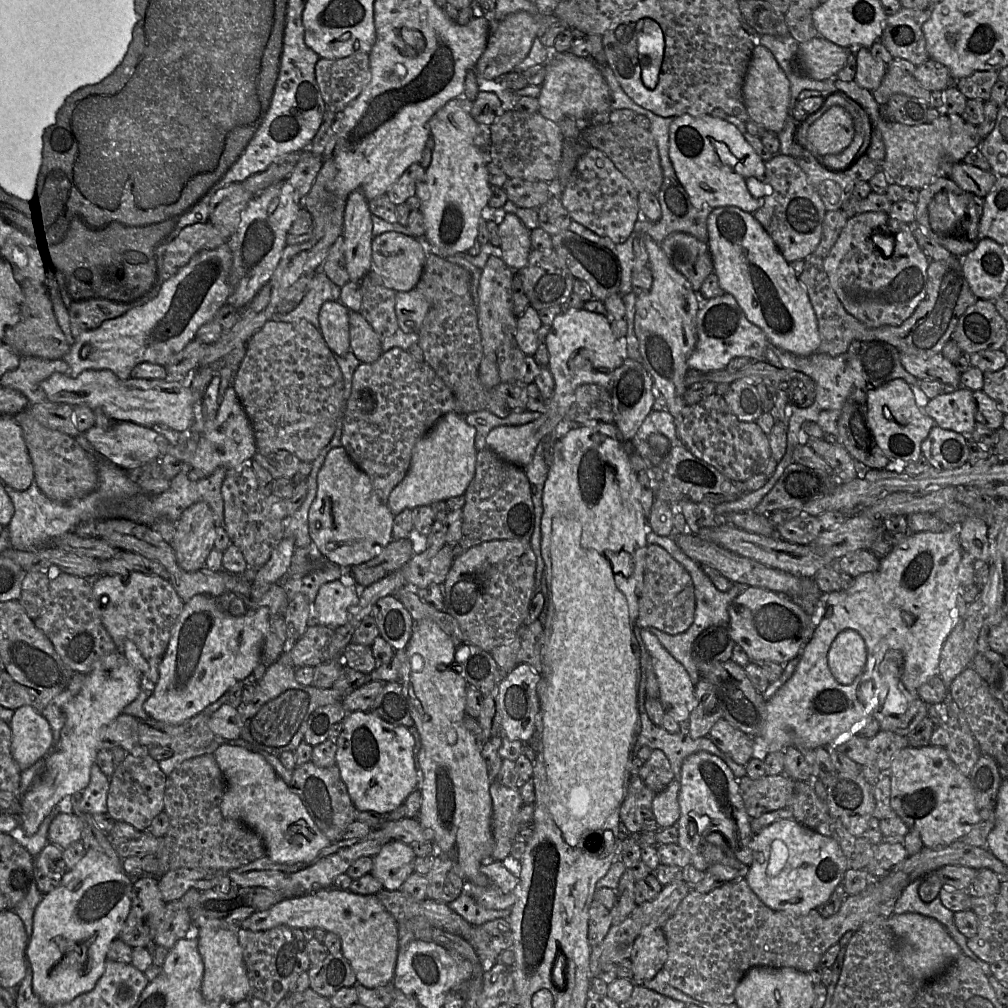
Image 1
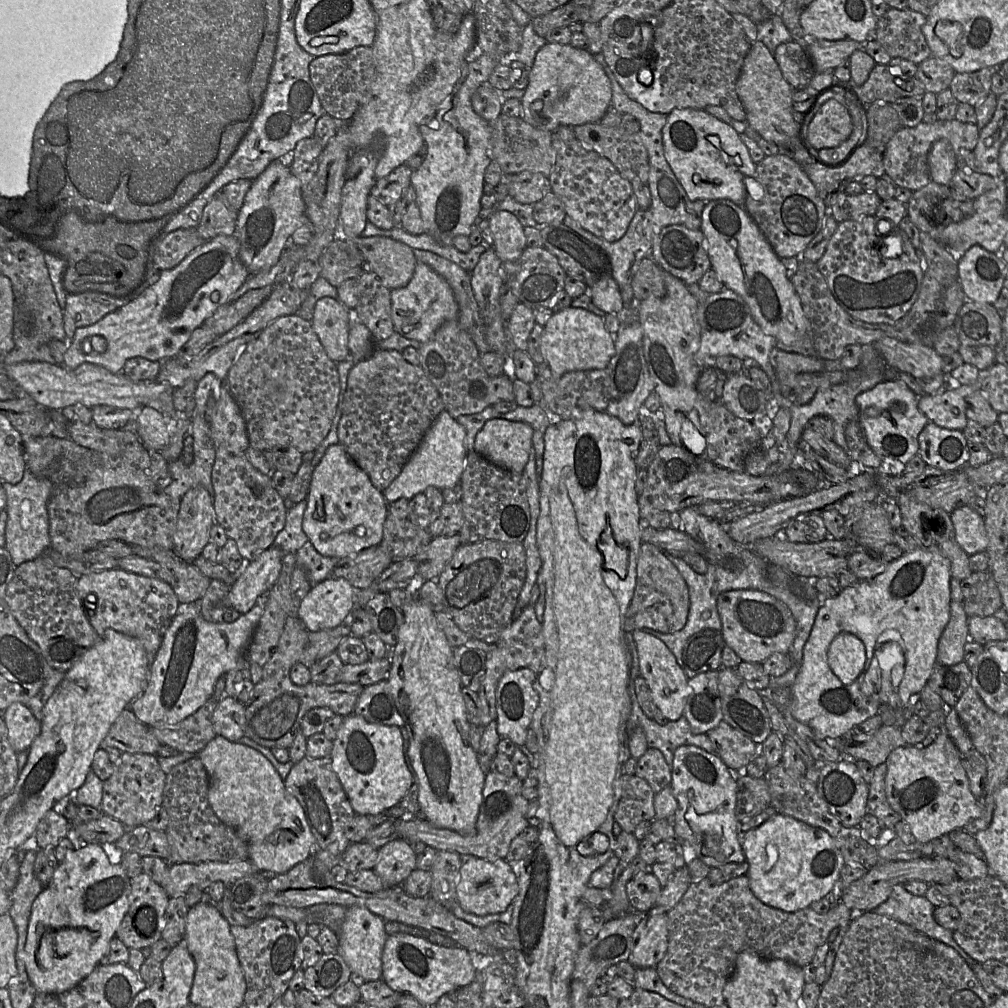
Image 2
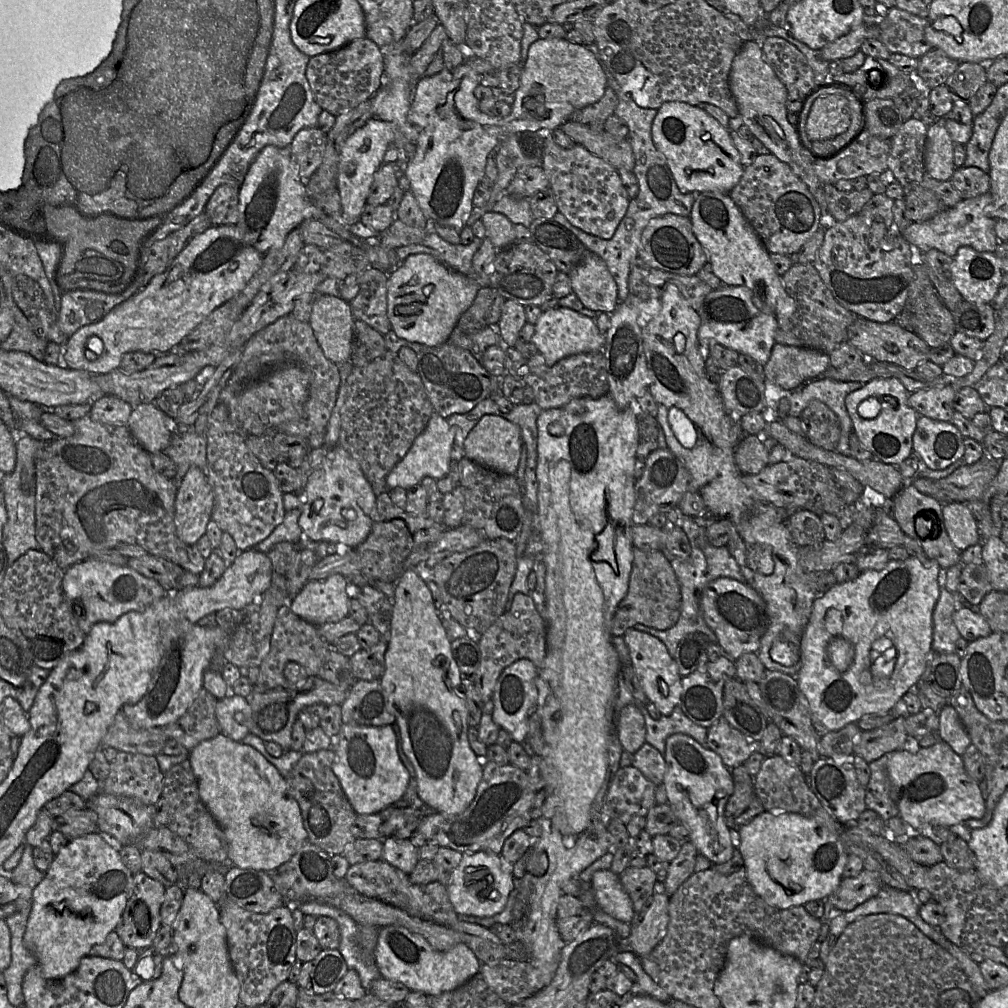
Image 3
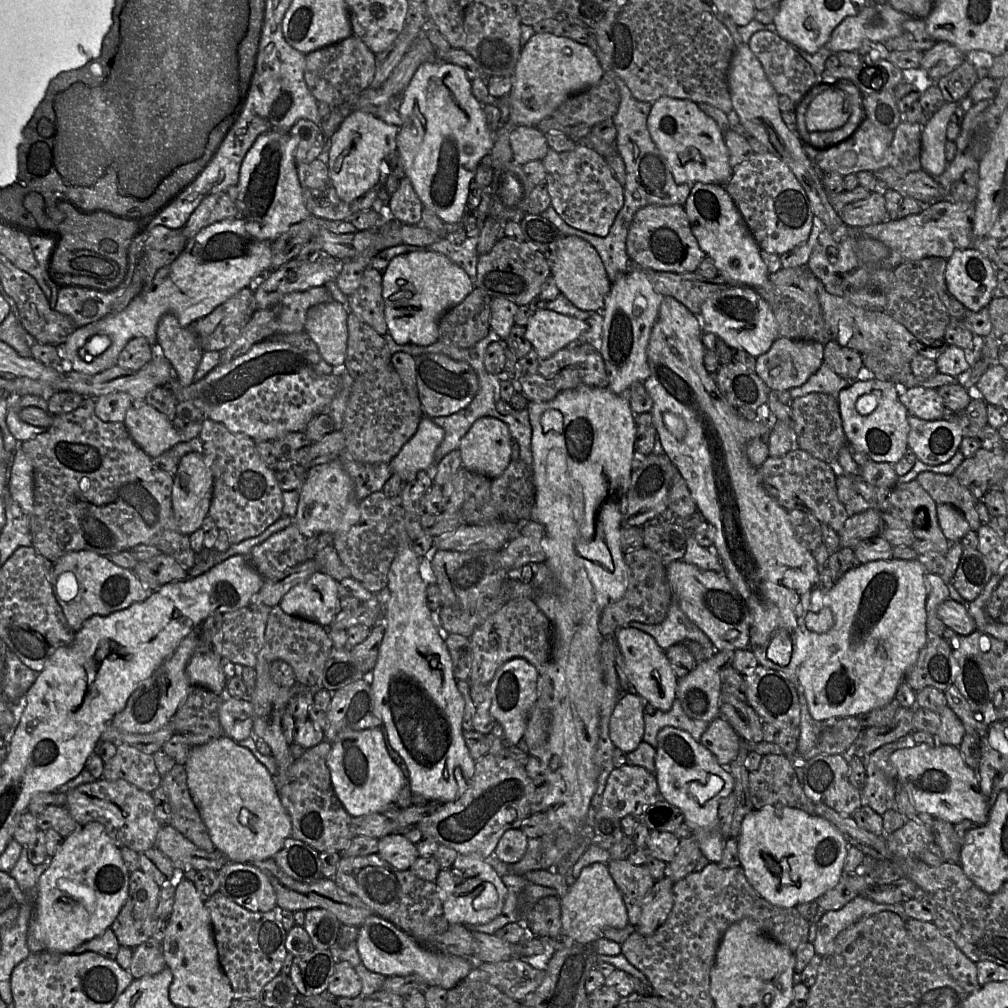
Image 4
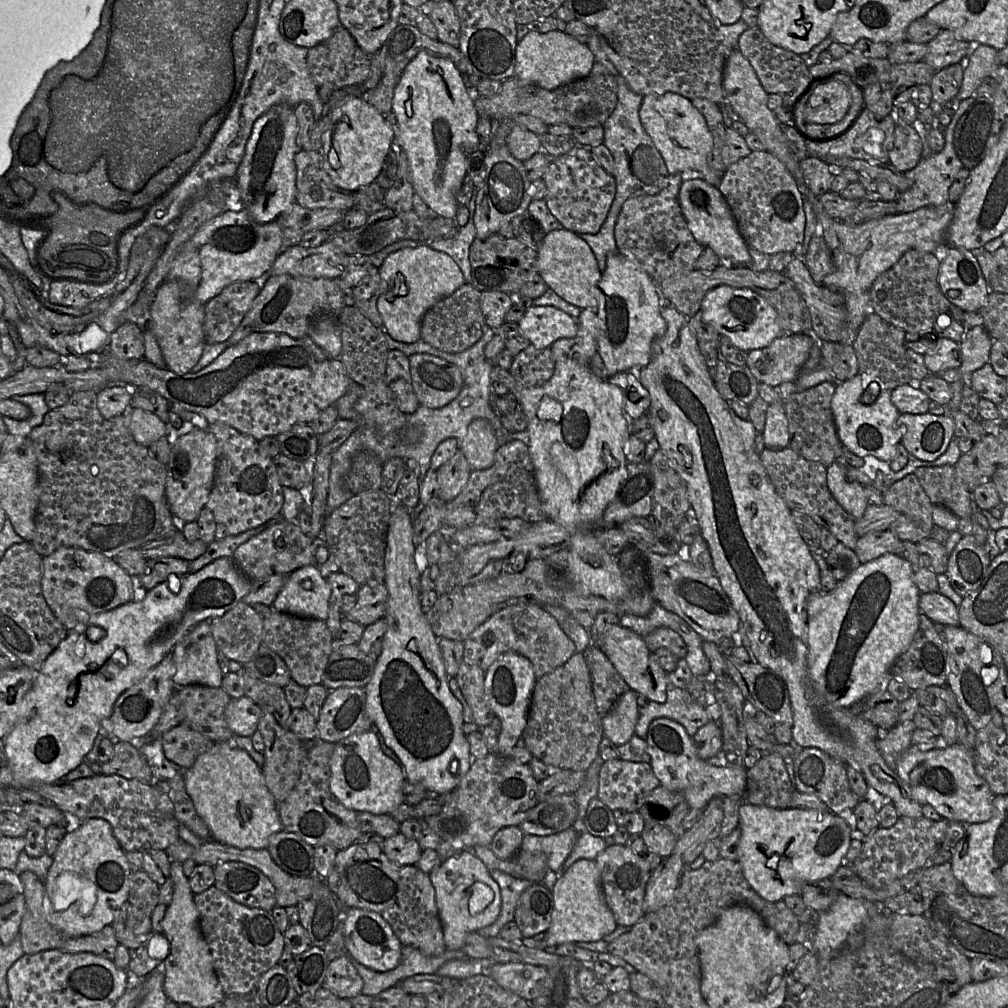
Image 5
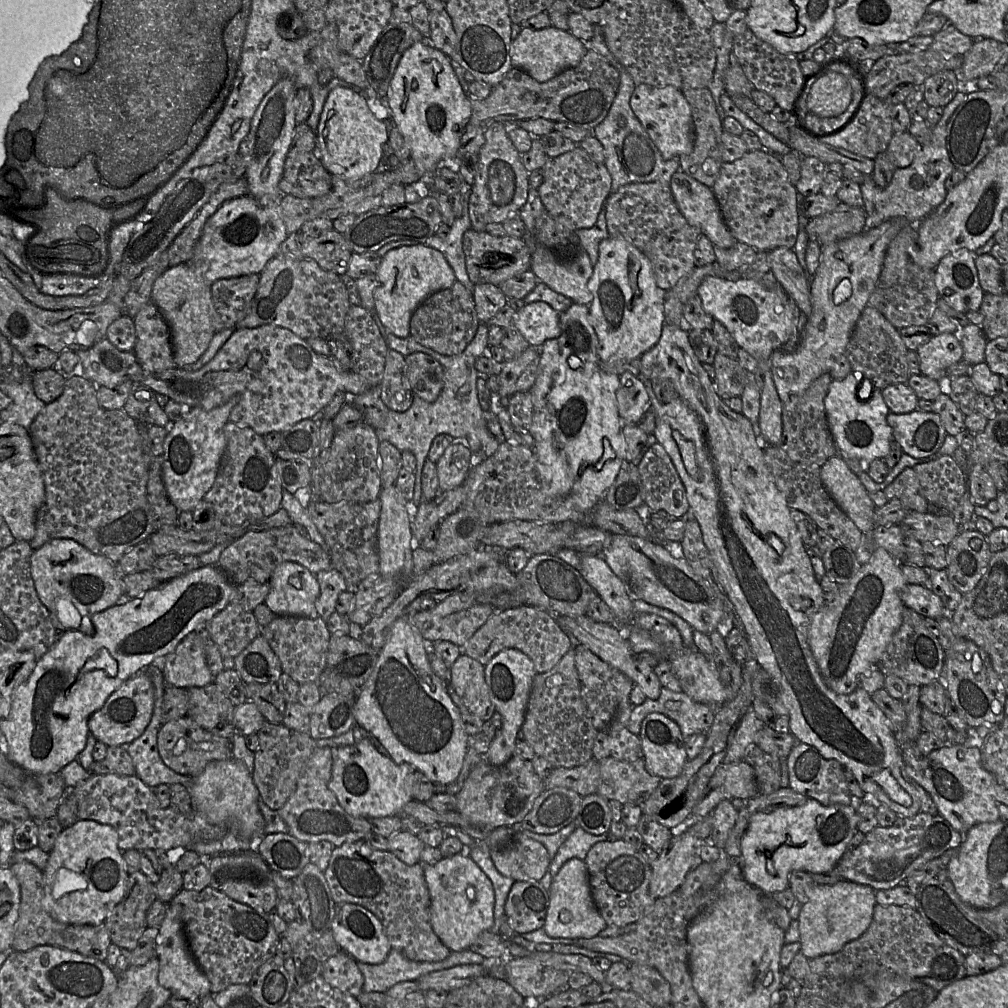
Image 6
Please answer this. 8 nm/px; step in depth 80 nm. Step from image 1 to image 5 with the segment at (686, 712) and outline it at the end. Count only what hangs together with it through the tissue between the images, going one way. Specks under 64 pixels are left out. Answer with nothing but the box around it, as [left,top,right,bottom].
[595,625,669,702]

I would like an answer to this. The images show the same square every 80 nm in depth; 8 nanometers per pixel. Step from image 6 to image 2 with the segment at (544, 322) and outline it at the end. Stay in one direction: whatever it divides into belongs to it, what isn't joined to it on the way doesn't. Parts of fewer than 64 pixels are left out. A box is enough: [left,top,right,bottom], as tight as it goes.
[540,306,615,380]

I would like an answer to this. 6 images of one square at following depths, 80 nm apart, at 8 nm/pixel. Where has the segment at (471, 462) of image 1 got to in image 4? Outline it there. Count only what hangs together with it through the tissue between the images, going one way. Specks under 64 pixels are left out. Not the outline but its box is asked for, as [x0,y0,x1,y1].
[390,416,444,482]

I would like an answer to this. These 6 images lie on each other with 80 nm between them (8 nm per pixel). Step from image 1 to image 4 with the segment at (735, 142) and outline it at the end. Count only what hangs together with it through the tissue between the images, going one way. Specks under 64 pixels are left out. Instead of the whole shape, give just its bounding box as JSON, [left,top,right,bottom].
[647,98,733,186]

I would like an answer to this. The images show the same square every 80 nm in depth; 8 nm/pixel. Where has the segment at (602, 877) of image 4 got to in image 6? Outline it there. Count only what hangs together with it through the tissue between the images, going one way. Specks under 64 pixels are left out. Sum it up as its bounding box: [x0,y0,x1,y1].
[543,859,608,940]

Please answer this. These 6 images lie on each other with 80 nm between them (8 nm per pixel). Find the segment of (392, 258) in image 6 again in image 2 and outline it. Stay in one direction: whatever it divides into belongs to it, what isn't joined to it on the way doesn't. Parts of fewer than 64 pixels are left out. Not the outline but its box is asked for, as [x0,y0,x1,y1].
[391,262,458,342]

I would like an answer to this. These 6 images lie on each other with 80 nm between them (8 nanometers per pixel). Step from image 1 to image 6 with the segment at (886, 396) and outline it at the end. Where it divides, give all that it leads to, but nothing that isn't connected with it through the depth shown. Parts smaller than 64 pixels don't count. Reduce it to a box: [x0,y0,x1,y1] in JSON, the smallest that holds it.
[824,372,894,461]

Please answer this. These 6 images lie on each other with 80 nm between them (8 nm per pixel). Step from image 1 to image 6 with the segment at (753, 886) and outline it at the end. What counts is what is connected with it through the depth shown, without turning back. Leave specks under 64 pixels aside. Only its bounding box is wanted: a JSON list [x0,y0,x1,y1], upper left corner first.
[739,798,859,895]

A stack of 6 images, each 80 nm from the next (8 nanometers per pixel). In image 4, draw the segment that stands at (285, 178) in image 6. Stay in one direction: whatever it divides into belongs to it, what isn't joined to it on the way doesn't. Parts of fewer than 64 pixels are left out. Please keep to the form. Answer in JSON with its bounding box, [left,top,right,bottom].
[297,158,379,220]

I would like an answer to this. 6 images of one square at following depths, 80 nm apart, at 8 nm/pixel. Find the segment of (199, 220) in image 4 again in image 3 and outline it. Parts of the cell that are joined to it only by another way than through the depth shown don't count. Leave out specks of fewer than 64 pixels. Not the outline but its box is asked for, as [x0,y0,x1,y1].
[204,186,239,226]

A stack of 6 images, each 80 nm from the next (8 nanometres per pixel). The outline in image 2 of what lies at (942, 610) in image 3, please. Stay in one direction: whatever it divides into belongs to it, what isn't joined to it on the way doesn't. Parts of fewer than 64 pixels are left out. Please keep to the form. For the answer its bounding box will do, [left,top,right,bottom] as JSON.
[937,600,970,666]

